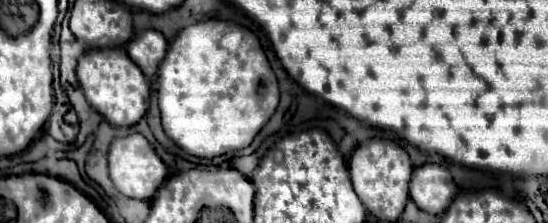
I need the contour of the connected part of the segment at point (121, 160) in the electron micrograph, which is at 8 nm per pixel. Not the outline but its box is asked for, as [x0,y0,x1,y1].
[108,134,169,200]

